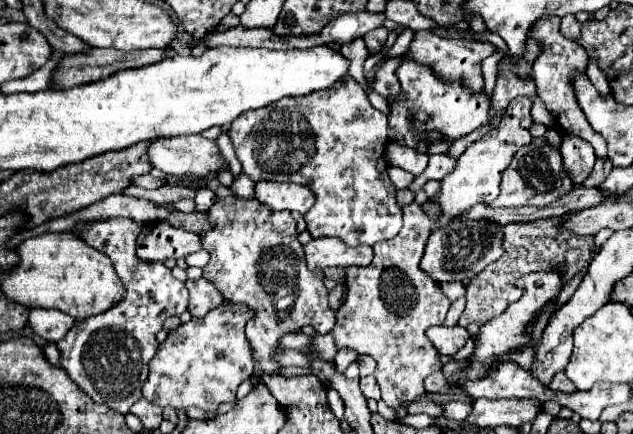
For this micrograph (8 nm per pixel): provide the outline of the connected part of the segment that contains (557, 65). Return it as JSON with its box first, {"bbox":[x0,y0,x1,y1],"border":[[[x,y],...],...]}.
{"bbox":[529,18,607,158],"border":[[[539,18],[531,30],[529,30],[529,38],[537,40],[541,44],[541,54],[537,56],[537,60],[533,62],[533,80],[537,86],[537,94],[543,100],[543,104],[547,106],[547,110],[555,116],[555,122],[569,134],[577,134],[581,138],[585,138],[587,142],[591,142],[591,146],[595,148],[595,154],[599,158],[607,156],[607,148],[605,148],[605,138],[597,132],[593,132],[593,128],[587,124],[587,118],[583,114],[583,110],[579,108],[575,94],[573,94],[573,86],[571,86],[571,76],[575,70],[585,70],[589,56],[585,52],[585,48],[581,48],[577,42],[567,40],[561,32],[559,32],[559,24],[561,18]]]}

